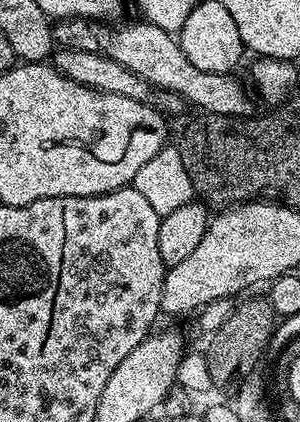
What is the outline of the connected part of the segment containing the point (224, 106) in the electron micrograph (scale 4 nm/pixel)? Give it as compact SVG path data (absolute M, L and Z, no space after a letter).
M69 18L67 20L61 20L59 23L55 25L54 28L54 40L60 48L73 48L73 50L90 50L91 52L97 52L98 54L102 54L106 58L114 58L114 62L122 62L122 66L126 66L126 70L130 70L134 74L138 74L142 77L150 86L153 86L158 90L165 90L168 92L177 92L181 98L181 100L187 102L189 105L192 104L199 110L201 113L207 114L213 112L214 114L226 114L227 116L251 116L253 115L254 108L252 108L252 100L253 97L250 95L249 89L246 87L244 89L244 84L242 81L236 77L236 74L229 74L227 72L207 72L206 70L198 70L198 66L194 66L190 62L190 58L186 58L186 54L182 54L182 50L180 49L179 39L173 33L167 32L166 30L162 30L158 26L154 26L153 24L147 22L139 22L140 24L120 24L121 22L101 22L99 20L77 20L75 18Z

